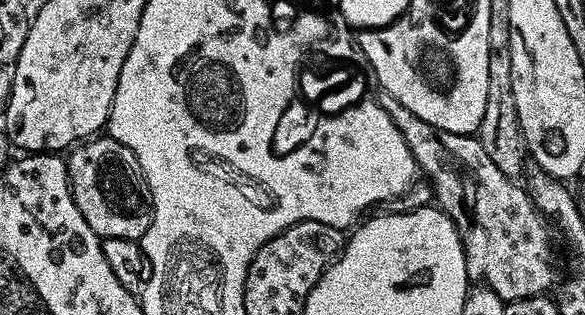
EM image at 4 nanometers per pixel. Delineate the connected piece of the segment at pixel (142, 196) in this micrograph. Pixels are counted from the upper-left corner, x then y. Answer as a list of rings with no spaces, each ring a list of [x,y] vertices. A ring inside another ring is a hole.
[[[99,137],[94,141],[84,142],[70,152],[69,170],[71,172],[71,192],[77,201],[77,209],[81,209],[85,221],[89,221],[89,229],[93,229],[93,233],[97,233],[100,240],[124,239],[134,243],[143,240],[145,233],[149,233],[151,228],[153,208],[143,171],[139,167],[137,157],[129,148],[110,137]]]

